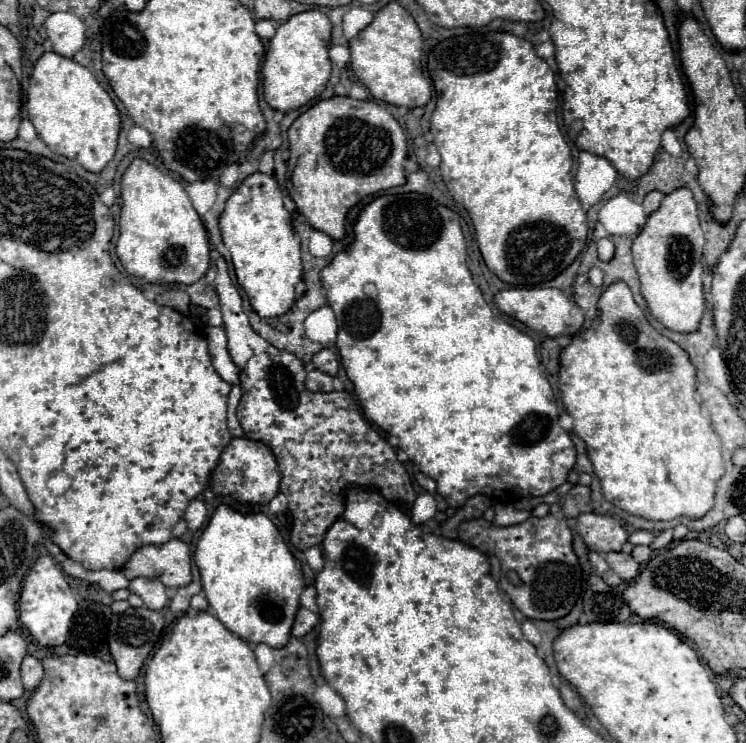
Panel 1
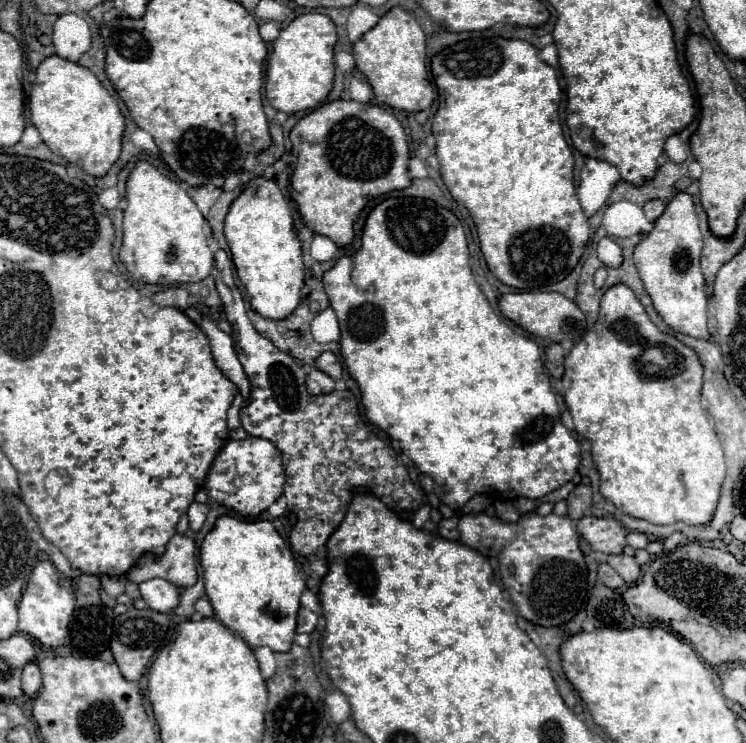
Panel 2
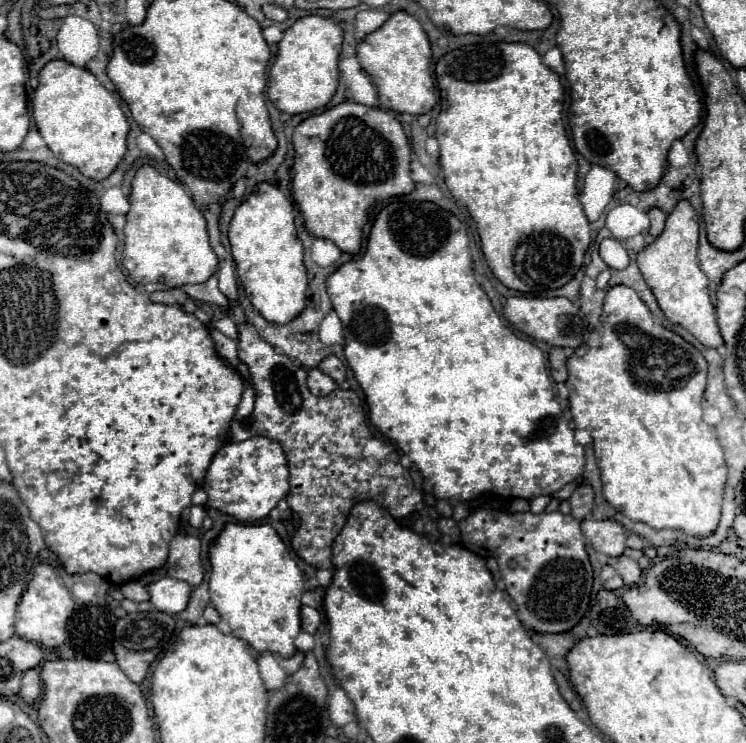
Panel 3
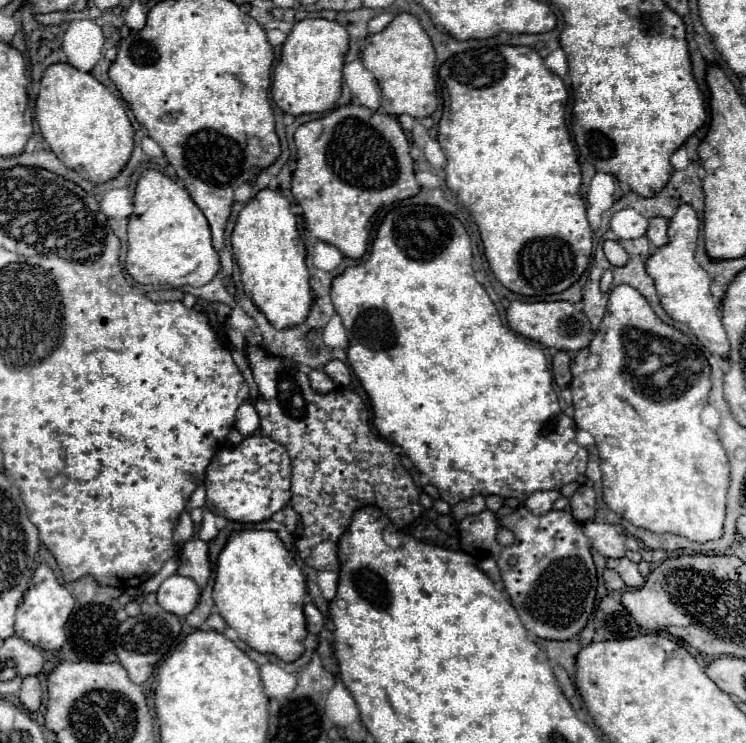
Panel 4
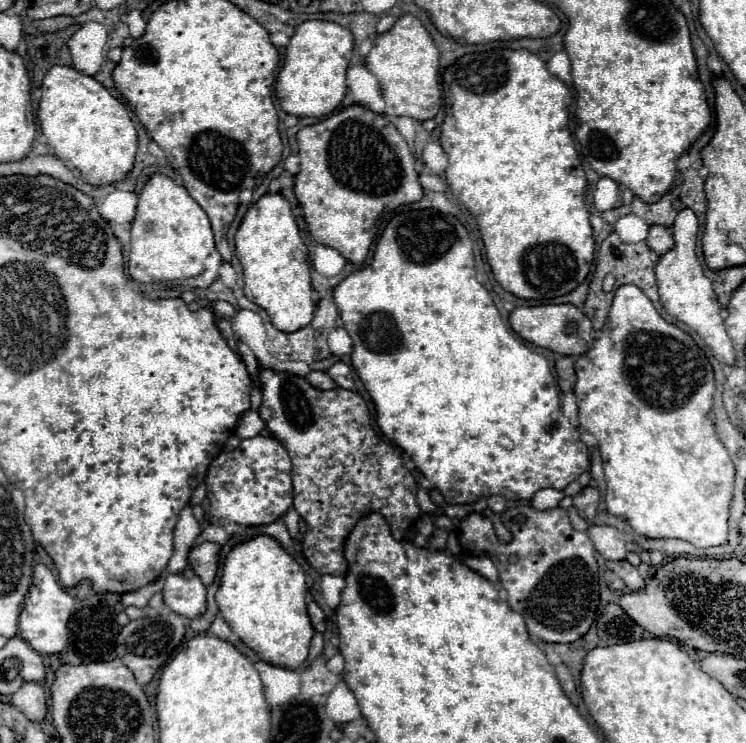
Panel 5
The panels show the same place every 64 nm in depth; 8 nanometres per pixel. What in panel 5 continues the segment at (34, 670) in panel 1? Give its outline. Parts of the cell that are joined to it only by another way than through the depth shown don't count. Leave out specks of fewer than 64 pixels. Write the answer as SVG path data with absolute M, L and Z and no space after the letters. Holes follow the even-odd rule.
M26 682L14 696L12 704L24 712L26 718L38 722L46 716L46 694L42 684Z

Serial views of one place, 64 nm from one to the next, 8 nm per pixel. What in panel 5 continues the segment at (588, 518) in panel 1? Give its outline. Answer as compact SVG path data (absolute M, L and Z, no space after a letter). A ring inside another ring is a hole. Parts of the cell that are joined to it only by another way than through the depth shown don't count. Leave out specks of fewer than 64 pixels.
M590 526L586 530L590 540L594 542L594 548L606 558L606 560L624 560L626 558L626 542L624 532L614 526Z

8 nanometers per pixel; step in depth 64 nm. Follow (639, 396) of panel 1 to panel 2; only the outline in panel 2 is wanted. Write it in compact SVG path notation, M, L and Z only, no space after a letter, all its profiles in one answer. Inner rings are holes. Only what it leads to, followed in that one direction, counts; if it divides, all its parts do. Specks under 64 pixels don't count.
M616 284L616 286L610 286L602 300L600 300L600 316L596 320L596 324L592 326L592 330L580 338L574 348L566 354L564 358L564 376L562 376L562 386L564 386L564 400L566 400L566 406L574 418L574 430L584 436L586 440L590 440L592 444L592 460L600 472L600 492L606 500L610 500L616 508L620 508L624 514L628 516L634 516L634 518L642 518L642 520L648 520L652 524L674 524L678 520L686 522L686 524L708 524L714 510L716 510L716 504L718 504L718 498L720 498L720 484L726 476L726 464L724 464L724 452L722 452L722 444L700 404L700 388L702 388L702 364L696 356L694 350L690 350L688 346L684 346L682 342L678 342L674 336L668 336L664 332L660 332L648 318L644 306L636 300L634 292L624 286L624 284ZM668 350L674 350L676 352L676 364L670 366L670 364L662 364L668 354Z

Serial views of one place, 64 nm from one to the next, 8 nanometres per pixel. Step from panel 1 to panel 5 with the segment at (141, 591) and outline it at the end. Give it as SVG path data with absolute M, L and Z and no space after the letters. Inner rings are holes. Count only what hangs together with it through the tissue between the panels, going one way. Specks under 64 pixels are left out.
M170 574L162 588L164 604L186 618L196 618L206 610L206 588L200 578L184 578L182 574Z

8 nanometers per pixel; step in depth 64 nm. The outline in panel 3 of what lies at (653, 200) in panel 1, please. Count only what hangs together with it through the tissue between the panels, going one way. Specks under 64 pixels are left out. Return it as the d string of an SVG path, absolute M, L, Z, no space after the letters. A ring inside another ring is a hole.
M658 206L648 210L648 218L652 222L652 226L650 226L650 234L652 236L658 236L660 228L664 228L664 216L666 216L666 212L662 208L658 208Z

